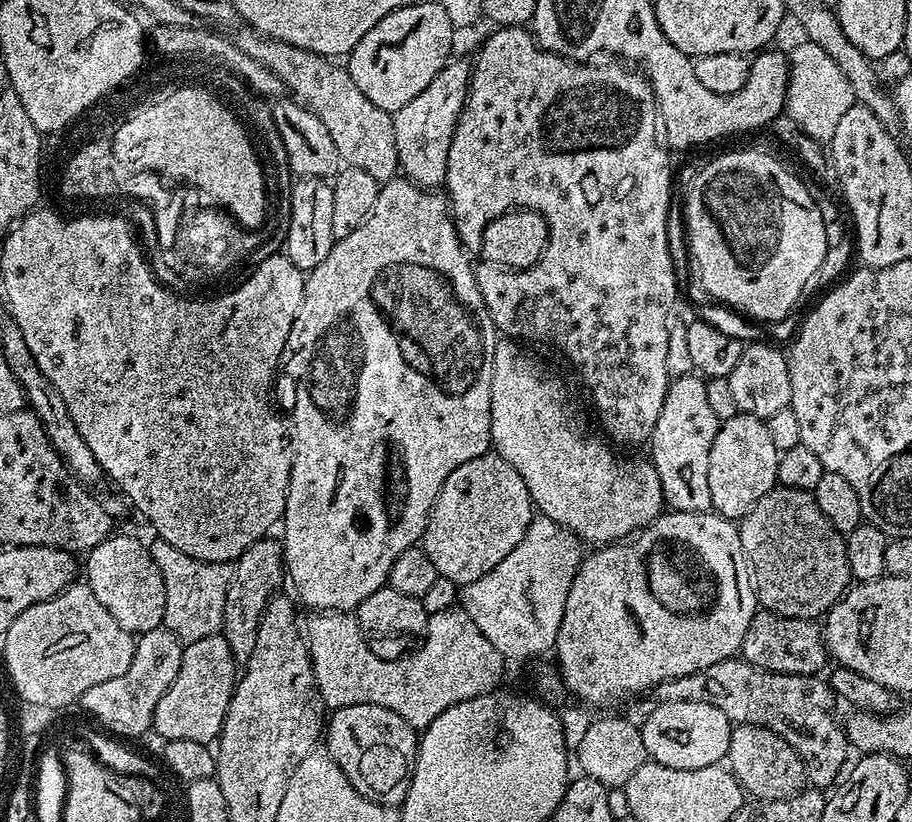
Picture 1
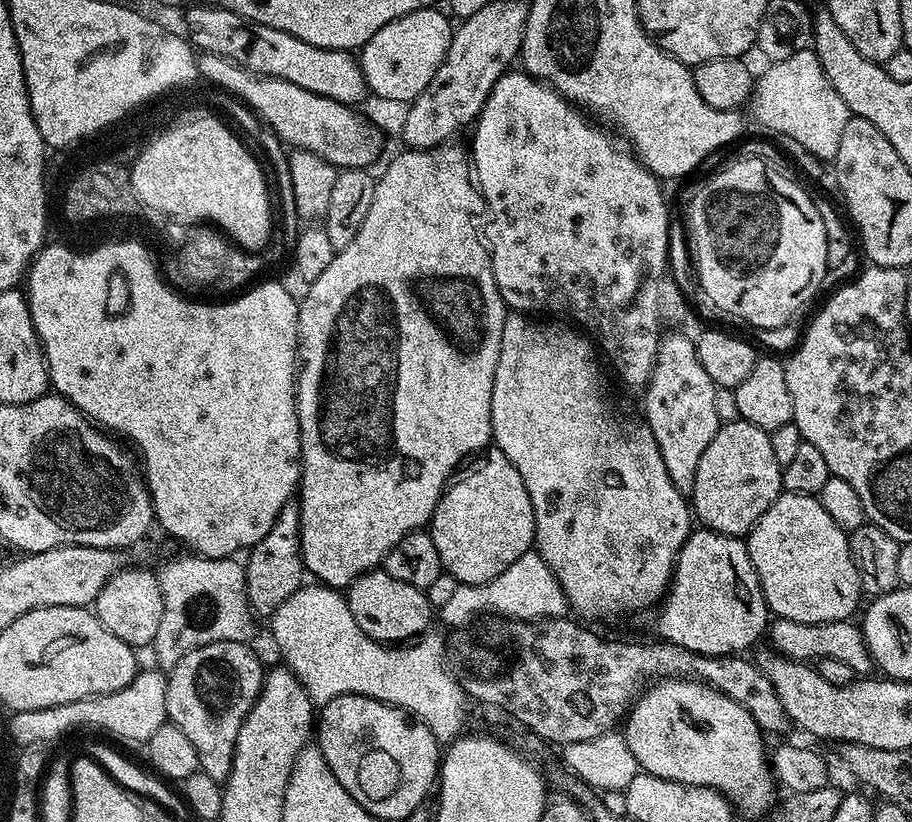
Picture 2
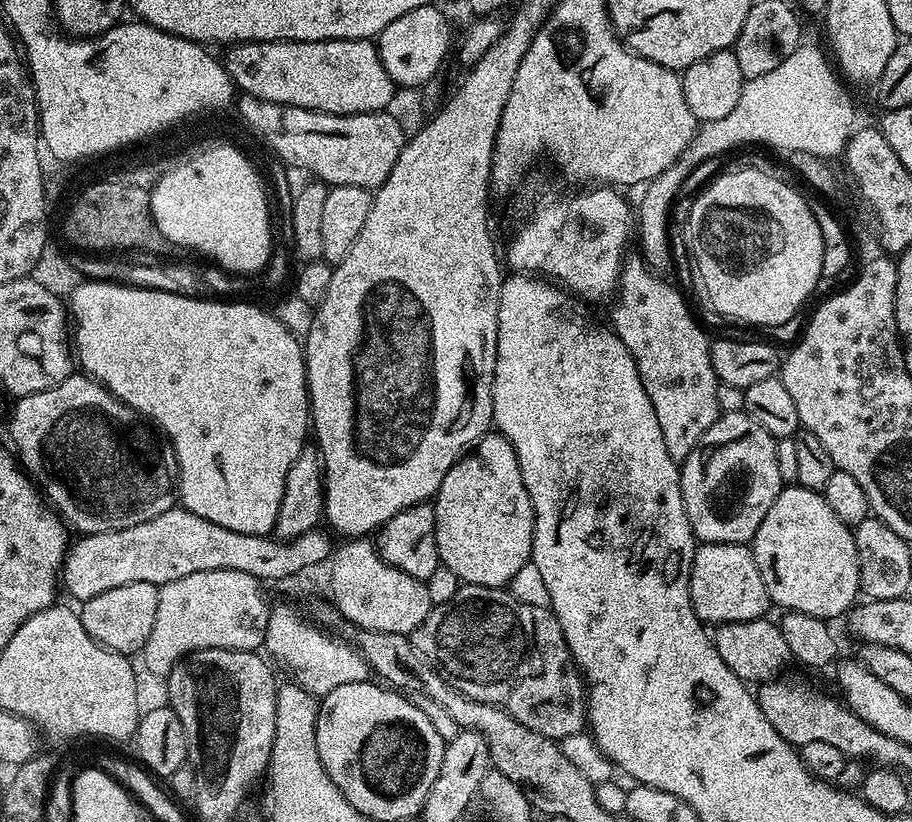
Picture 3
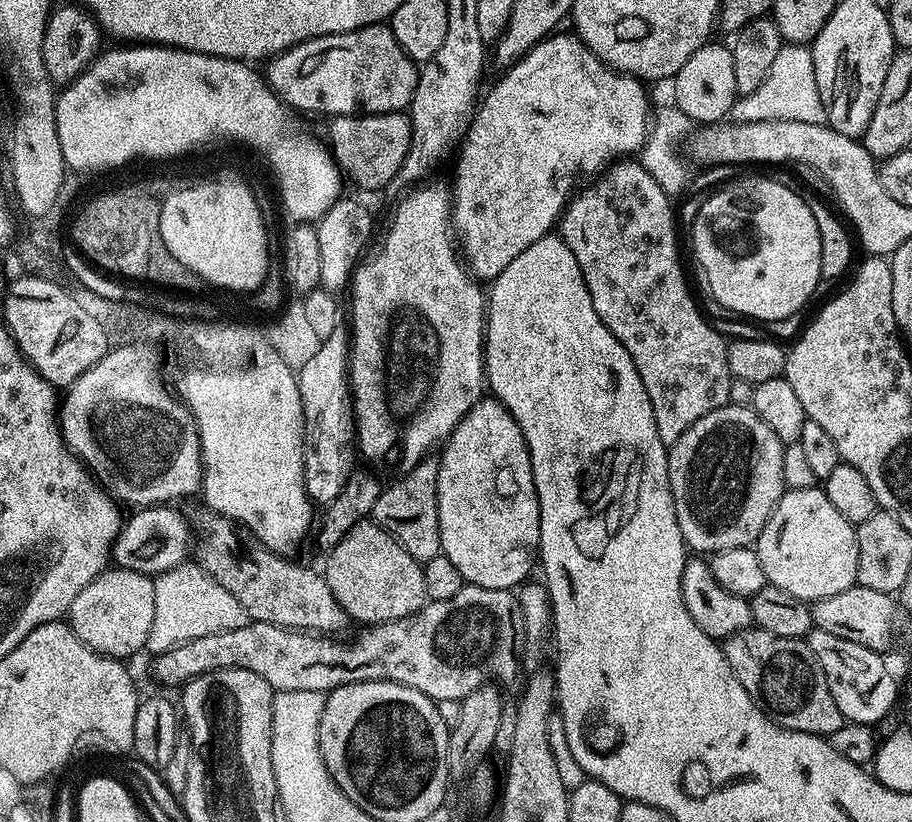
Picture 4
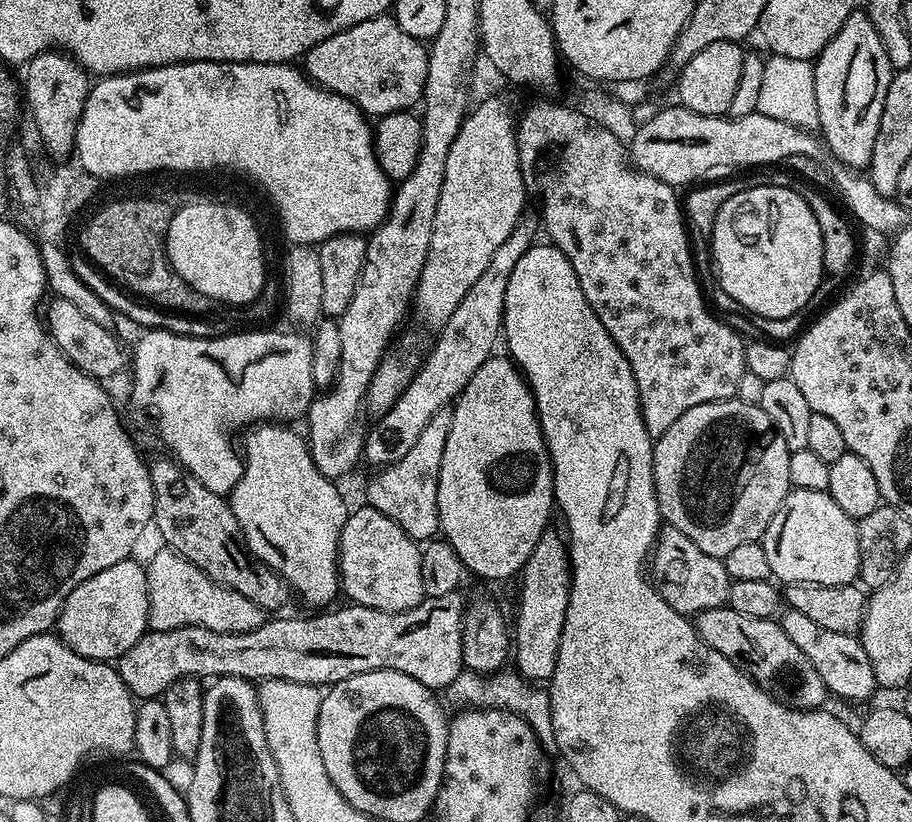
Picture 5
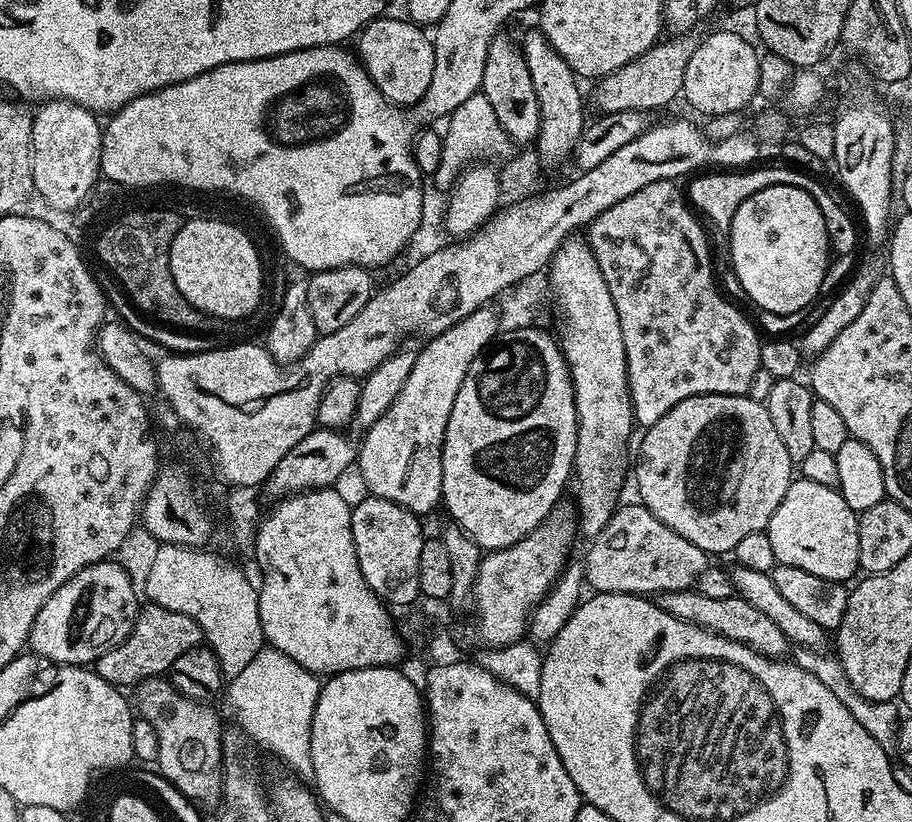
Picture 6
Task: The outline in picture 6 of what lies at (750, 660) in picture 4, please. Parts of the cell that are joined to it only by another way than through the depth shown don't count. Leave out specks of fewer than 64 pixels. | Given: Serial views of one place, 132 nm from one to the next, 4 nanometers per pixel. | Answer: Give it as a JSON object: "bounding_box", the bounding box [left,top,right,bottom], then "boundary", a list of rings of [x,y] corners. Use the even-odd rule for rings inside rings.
{"bounding_box":[658,587,790,658],"boundary":[[[695,587],[677,592],[659,593],[658,603],[666,614],[678,618],[682,622],[694,625],[695,628],[705,628],[707,632],[713,632],[733,640],[739,644],[745,644],[750,650],[754,650],[763,656],[780,658],[784,651],[790,648],[786,634],[766,618],[766,614],[760,613],[755,606],[750,606],[740,595],[734,594],[730,598],[709,598],[707,594],[696,591]]]}

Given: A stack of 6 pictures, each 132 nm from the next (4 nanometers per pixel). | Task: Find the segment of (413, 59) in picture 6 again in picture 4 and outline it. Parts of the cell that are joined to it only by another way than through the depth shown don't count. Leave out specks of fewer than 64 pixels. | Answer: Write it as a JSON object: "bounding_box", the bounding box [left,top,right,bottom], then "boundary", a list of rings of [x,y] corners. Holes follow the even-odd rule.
{"bounding_box":[266,23,420,117],"boundary":[[[387,23],[367,24],[361,28],[355,28],[352,32],[339,32],[338,34],[330,34],[329,36],[316,36],[312,40],[307,40],[301,44],[295,44],[293,48],[288,48],[278,56],[273,56],[267,61],[266,67],[266,83],[281,100],[287,102],[293,109],[304,112],[329,112],[329,117],[337,116],[355,116],[360,113],[375,114],[378,112],[404,112],[411,105],[412,95],[416,89],[416,83],[420,77],[417,61],[411,60],[406,54],[406,50],[402,50],[402,46],[398,42],[398,38],[392,33],[391,27]]]}

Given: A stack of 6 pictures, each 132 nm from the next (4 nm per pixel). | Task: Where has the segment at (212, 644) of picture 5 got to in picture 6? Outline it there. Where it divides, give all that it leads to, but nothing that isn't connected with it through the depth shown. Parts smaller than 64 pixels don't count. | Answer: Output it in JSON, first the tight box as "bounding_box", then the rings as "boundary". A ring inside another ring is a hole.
{"bounding_box":[94,602,204,690],"boundary":[[[148,602],[137,611],[136,625],[132,633],[117,648],[96,659],[94,670],[106,682],[121,690],[131,689],[143,680],[160,678],[174,666],[174,662],[190,650],[201,647],[204,631],[186,614],[178,614],[173,608],[163,608]]]}

